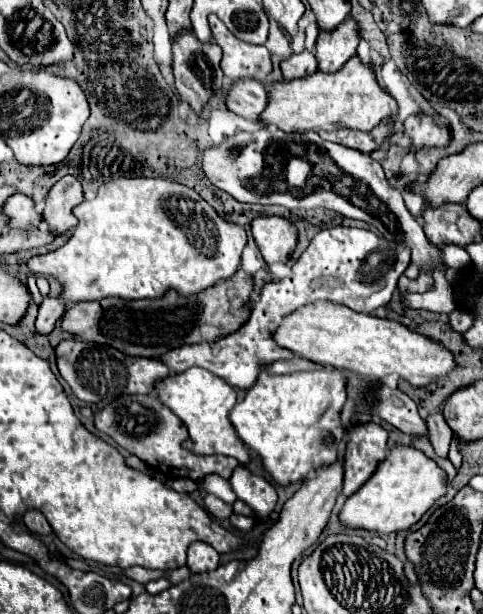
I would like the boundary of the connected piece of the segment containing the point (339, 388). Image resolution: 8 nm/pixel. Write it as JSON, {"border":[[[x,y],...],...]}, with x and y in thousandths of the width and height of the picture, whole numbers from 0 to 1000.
{"border":[[[611,606],[590,612],[540,609],[511,645],[474,671],[474,684],[491,710],[536,739],[545,762],[573,792],[598,792],[636,782],[656,762],[698,749],[698,733],[710,720],[706,668],[714,658],[714,616],[702,606]]]}

